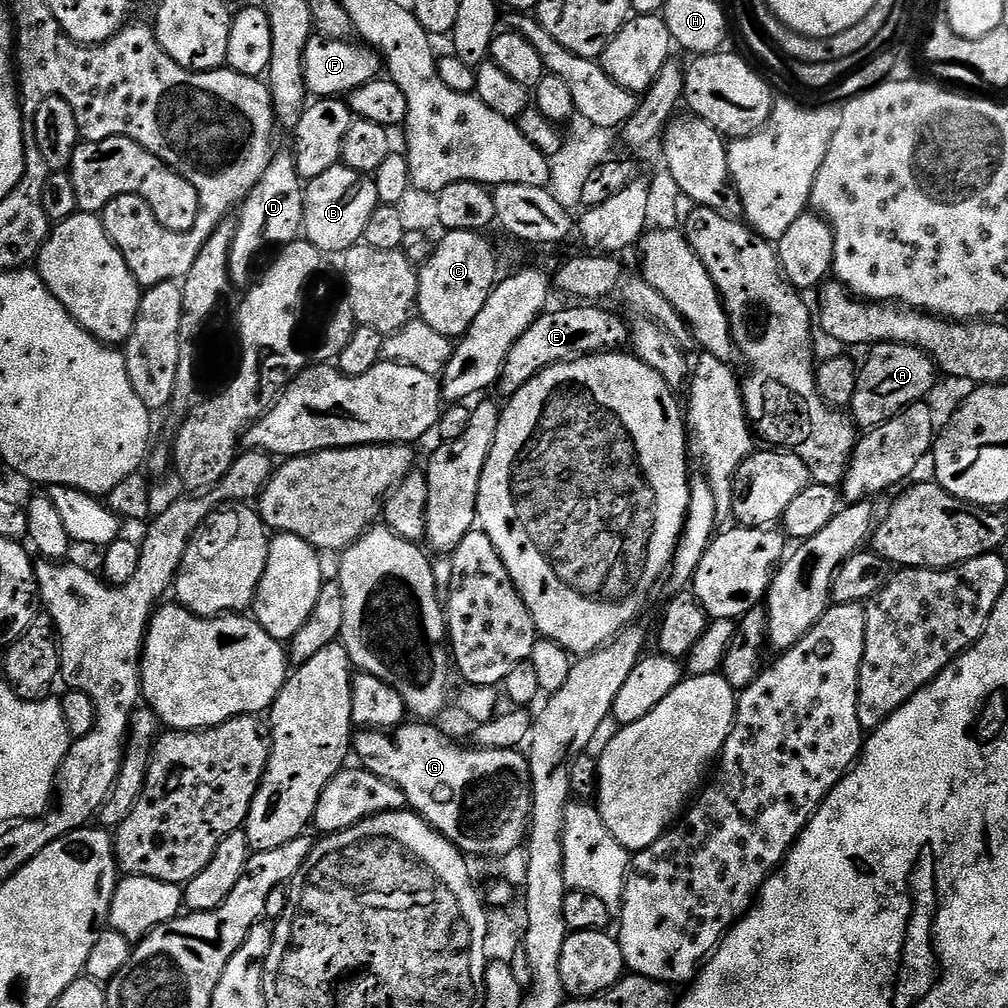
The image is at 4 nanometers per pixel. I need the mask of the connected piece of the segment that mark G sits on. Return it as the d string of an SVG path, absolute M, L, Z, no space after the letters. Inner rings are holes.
M405 722L394 735L384 730L360 730L354 736L354 756L359 767L396 784L406 794L408 808L417 812L461 852L472 856L508 856L525 843L532 819L532 775L528 757L515 748L459 748L447 740L432 722Z

